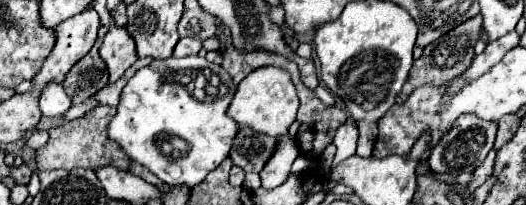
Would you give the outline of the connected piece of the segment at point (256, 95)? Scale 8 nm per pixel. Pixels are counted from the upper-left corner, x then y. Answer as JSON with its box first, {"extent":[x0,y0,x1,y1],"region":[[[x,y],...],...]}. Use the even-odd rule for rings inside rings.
{"extent":[227,66,299,136],"region":[[[261,66],[239,82],[237,94],[235,94],[227,114],[241,126],[251,126],[253,130],[259,130],[263,134],[289,136],[289,126],[295,122],[297,108],[299,108],[299,98],[295,94],[291,76],[281,68]]]}

